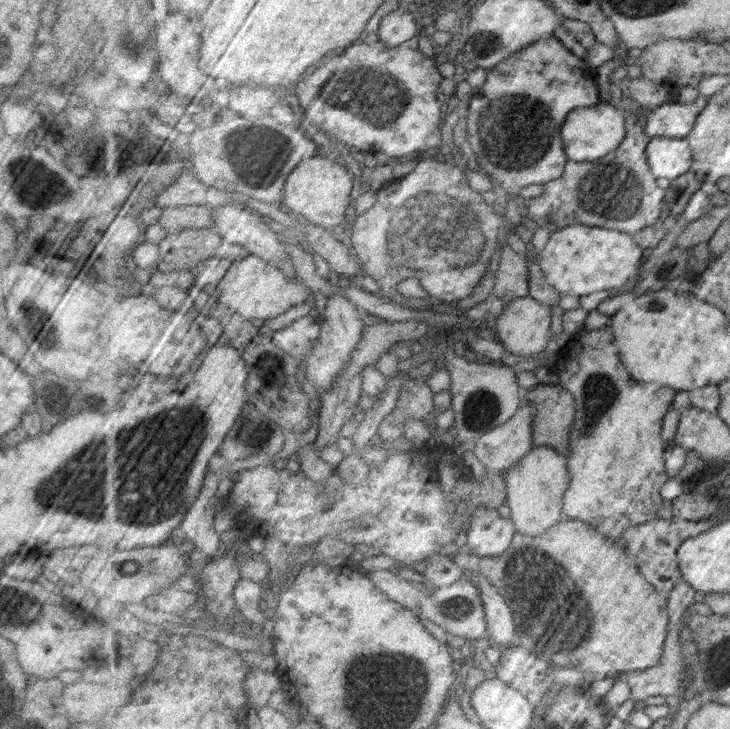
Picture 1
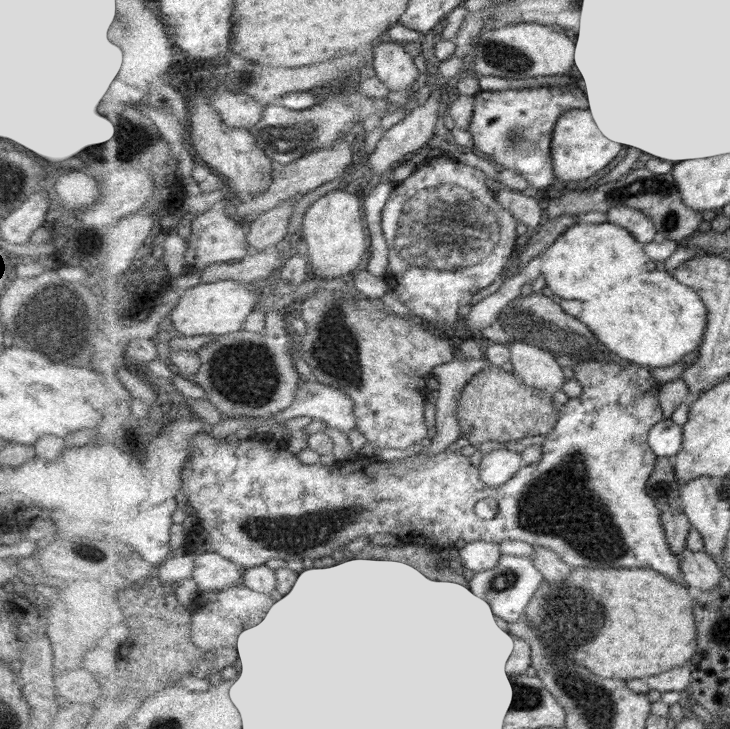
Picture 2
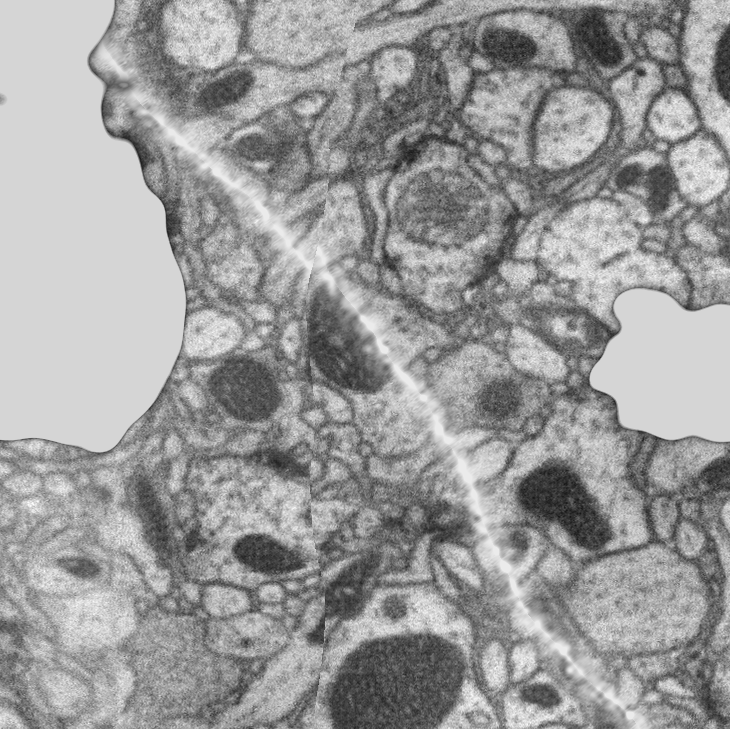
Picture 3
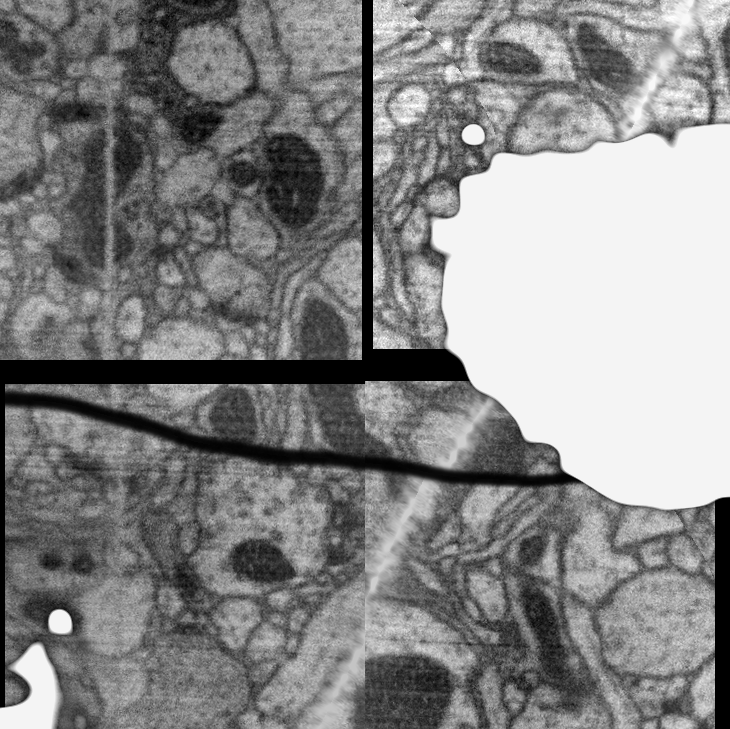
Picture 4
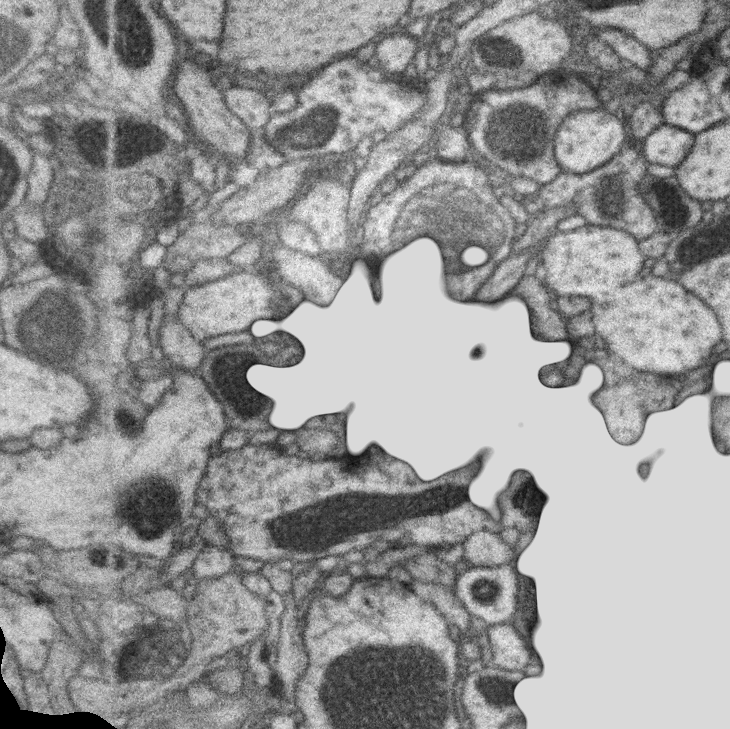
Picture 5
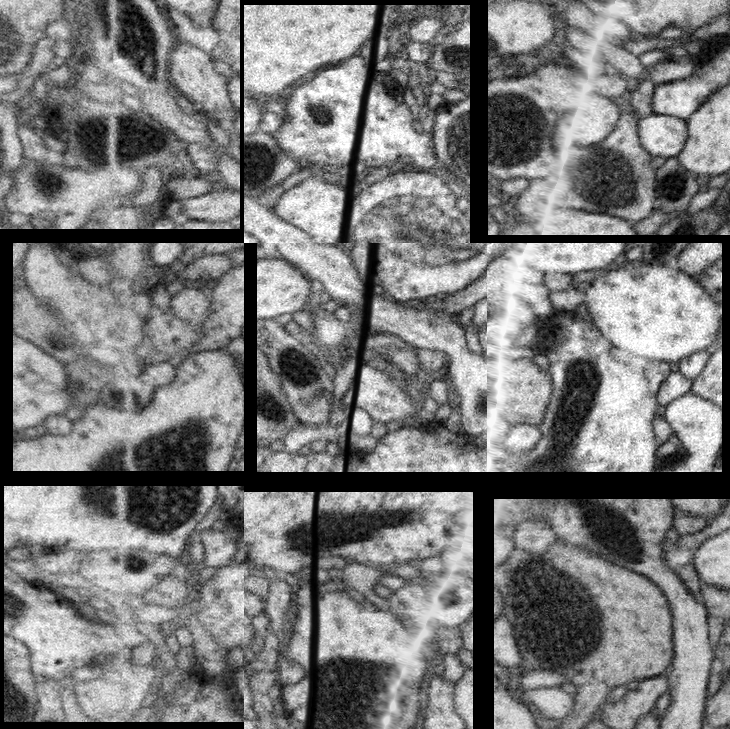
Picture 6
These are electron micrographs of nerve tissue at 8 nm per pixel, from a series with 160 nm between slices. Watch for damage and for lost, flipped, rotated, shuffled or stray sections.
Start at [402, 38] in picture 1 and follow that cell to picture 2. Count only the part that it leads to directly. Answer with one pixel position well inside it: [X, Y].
[395, 67]

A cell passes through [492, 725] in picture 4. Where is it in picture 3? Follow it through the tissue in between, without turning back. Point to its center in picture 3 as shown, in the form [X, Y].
[494, 657]

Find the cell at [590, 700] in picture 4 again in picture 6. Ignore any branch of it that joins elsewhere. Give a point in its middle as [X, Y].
[443, 720]

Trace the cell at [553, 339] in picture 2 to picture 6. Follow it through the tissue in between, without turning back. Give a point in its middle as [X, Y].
[500, 289]

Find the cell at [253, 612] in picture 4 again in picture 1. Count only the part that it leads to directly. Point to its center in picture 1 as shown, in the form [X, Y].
[199, 528]

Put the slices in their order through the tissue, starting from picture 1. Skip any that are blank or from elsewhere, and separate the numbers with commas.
1, 6, 5, 2, 3, 4

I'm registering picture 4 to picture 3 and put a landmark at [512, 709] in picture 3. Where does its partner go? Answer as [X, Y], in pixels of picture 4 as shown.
[503, 727]

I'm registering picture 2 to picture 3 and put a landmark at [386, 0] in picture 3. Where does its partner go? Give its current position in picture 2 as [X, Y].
[391, 20]

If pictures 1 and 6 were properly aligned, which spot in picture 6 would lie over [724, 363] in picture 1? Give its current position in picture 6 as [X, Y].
[712, 341]

